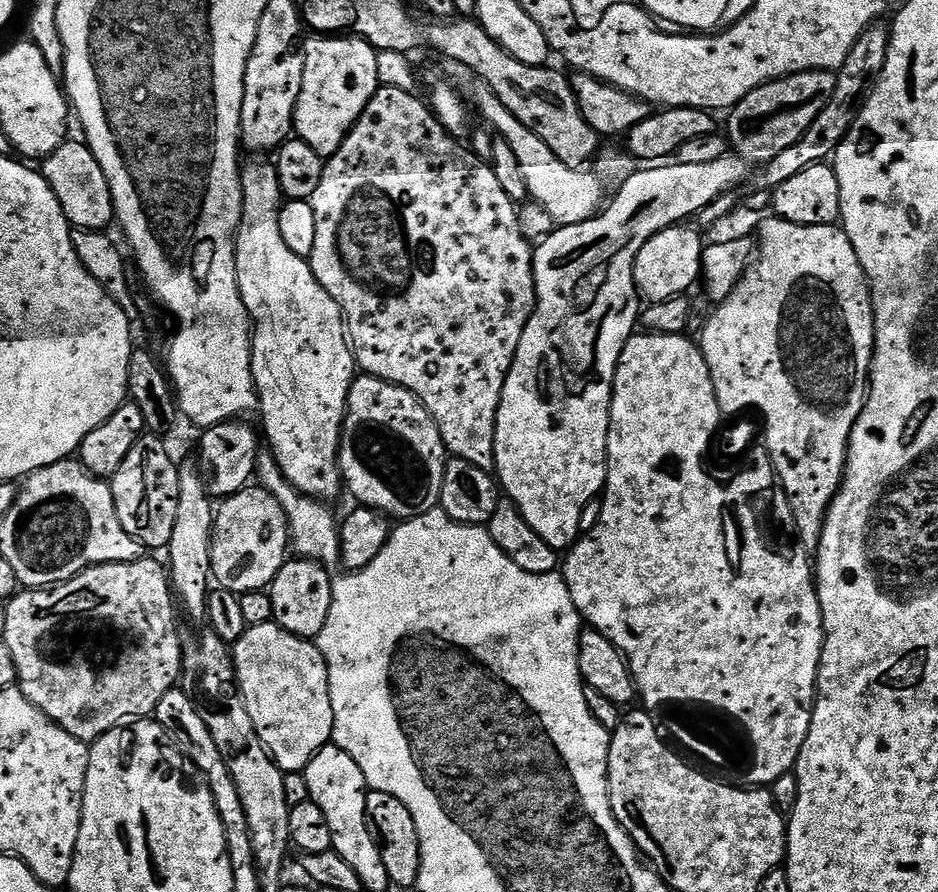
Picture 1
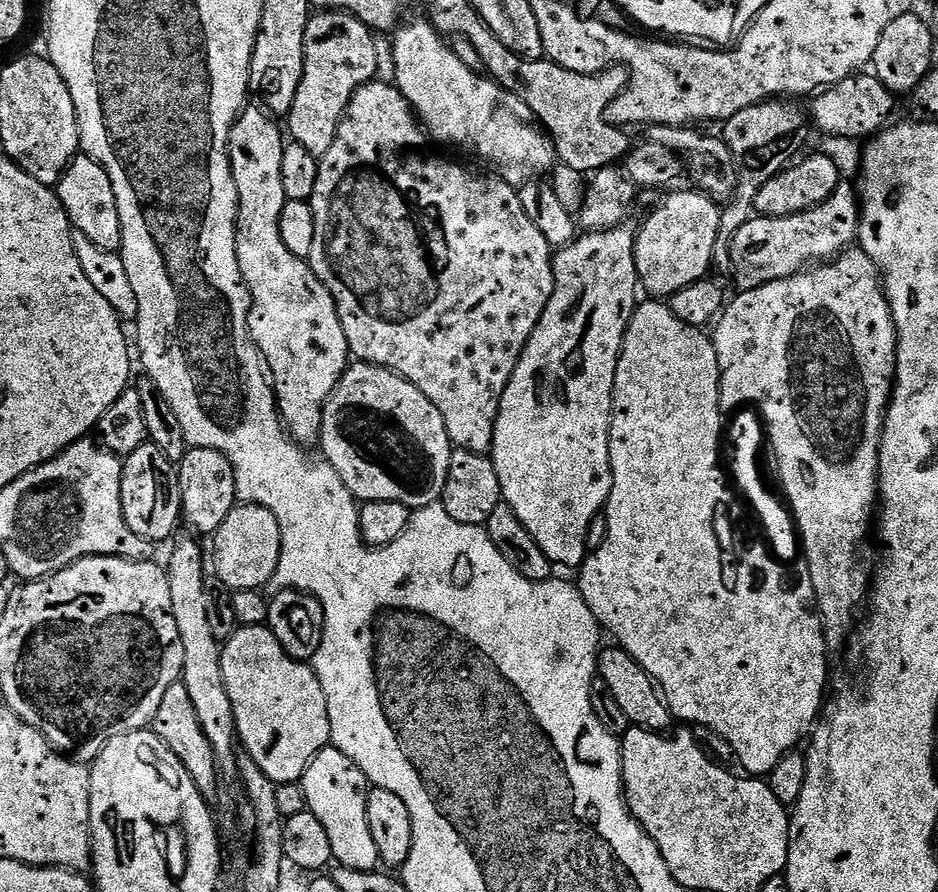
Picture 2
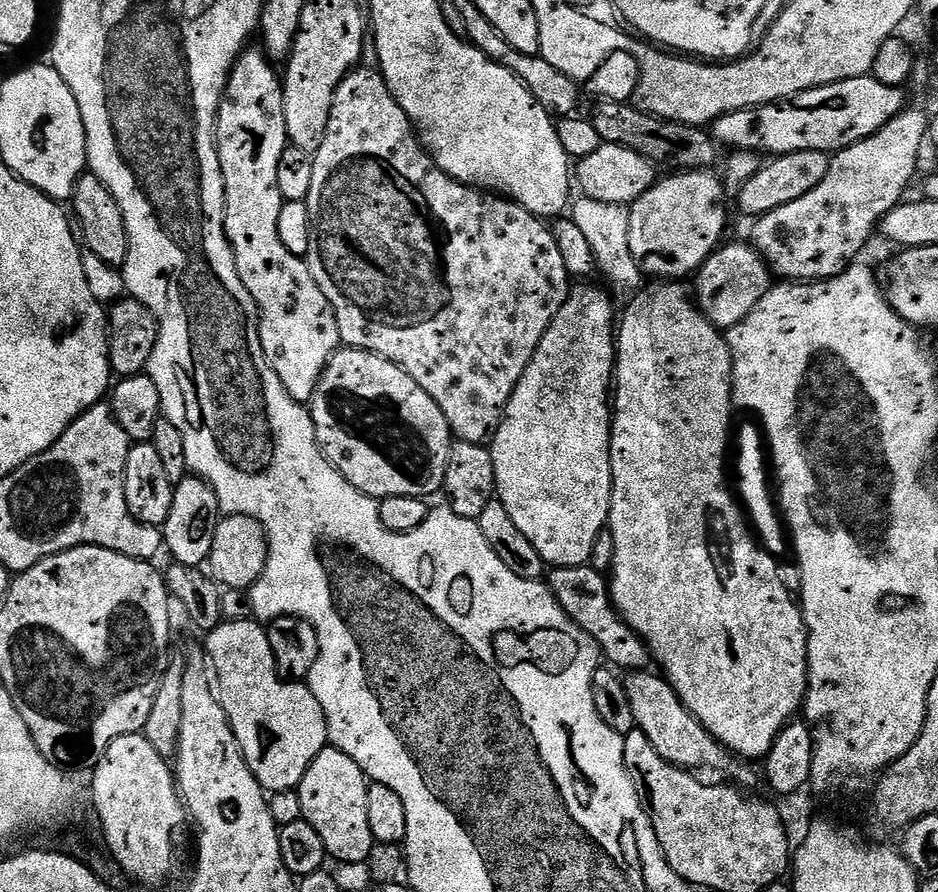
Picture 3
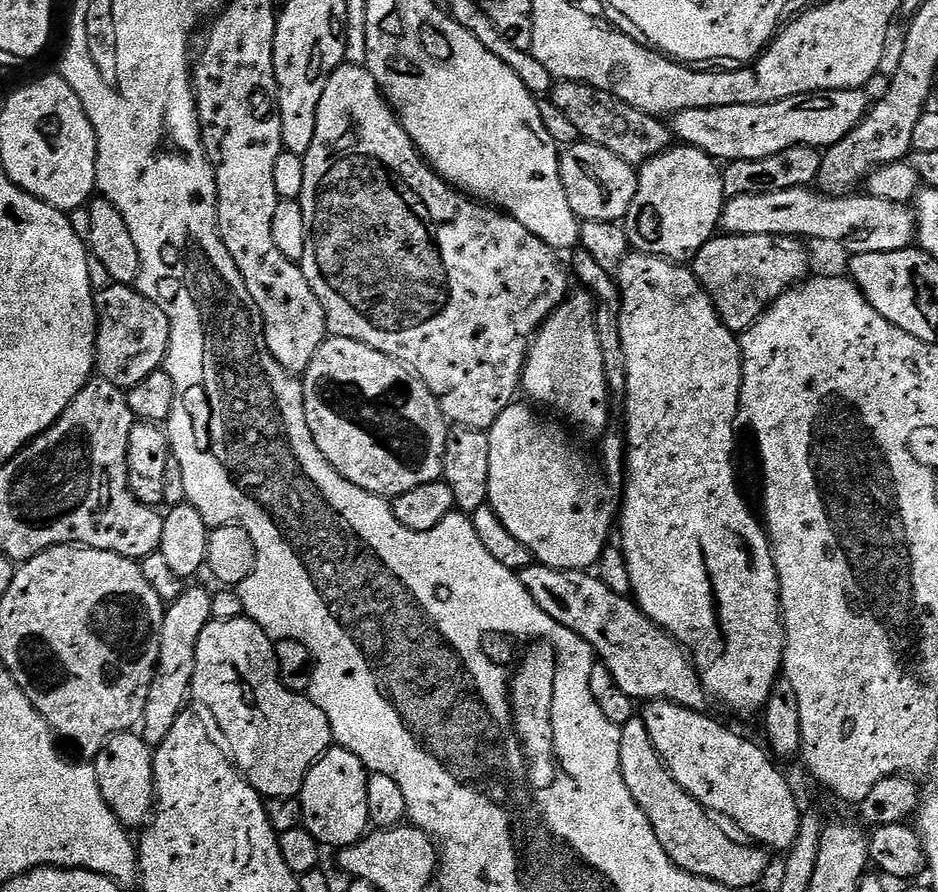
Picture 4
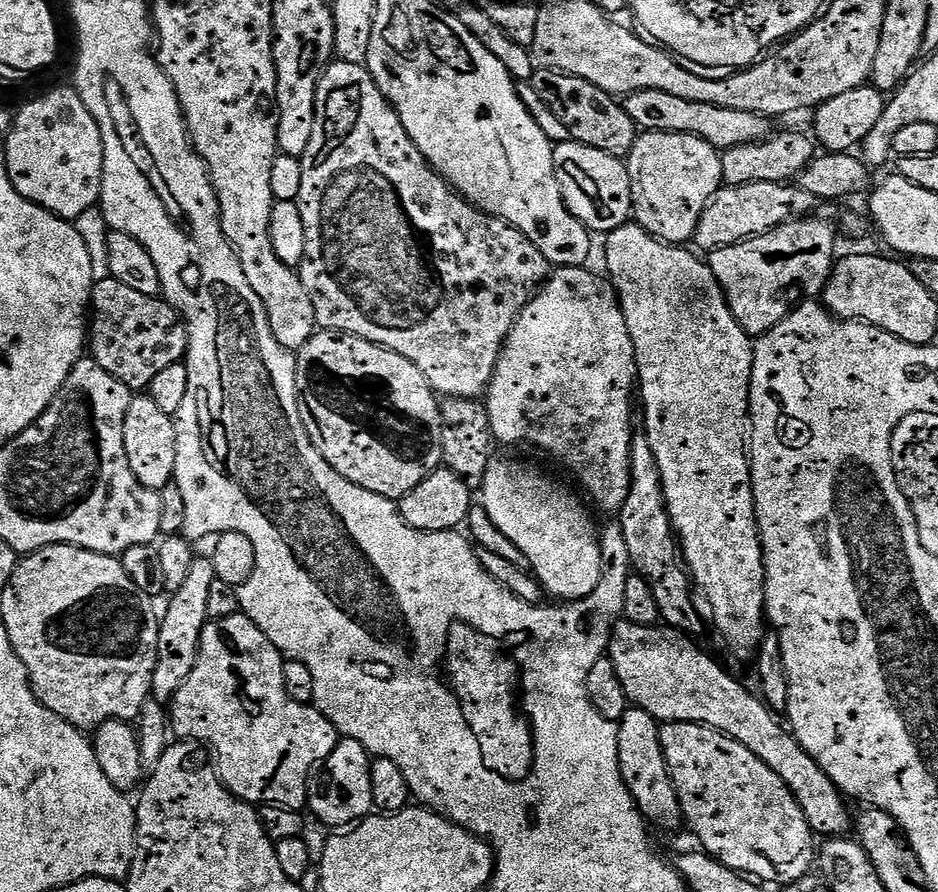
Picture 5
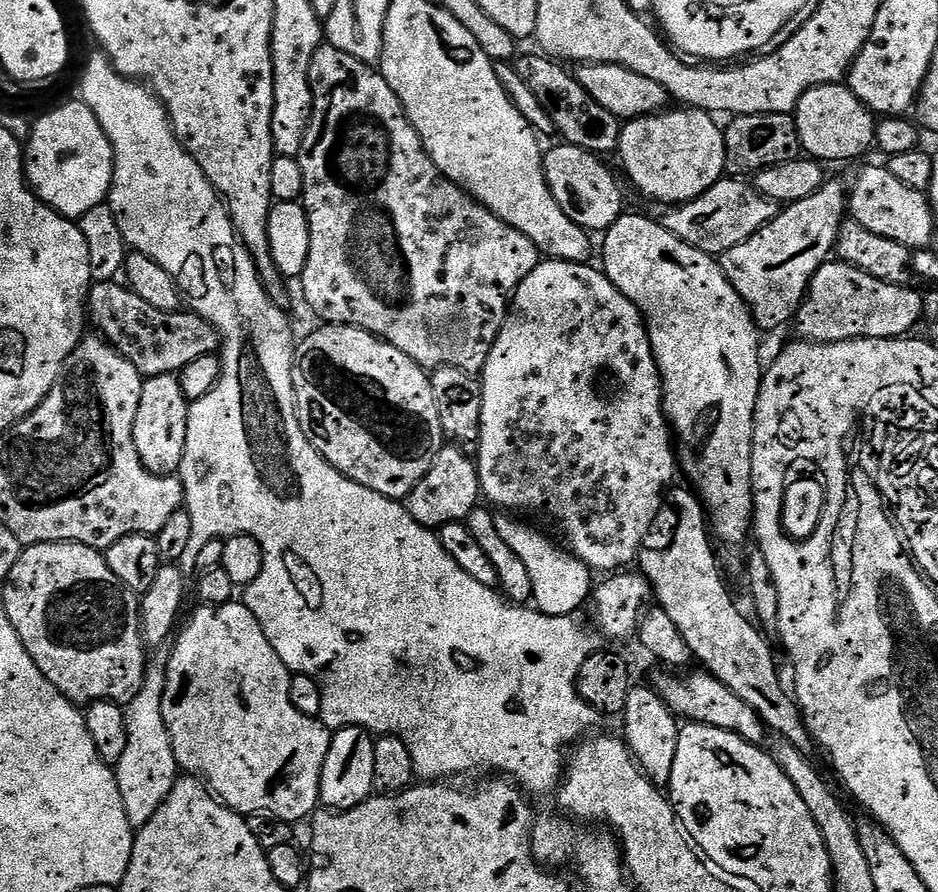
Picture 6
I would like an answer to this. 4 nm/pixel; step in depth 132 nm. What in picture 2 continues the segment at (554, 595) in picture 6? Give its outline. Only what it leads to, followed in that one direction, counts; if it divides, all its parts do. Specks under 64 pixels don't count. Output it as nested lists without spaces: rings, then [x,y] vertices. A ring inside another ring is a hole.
[[[625,222],[616,228],[608,231],[585,231],[577,235],[572,243],[559,249],[555,253],[552,269],[554,270],[554,294],[538,322],[534,326],[534,334],[530,334],[530,342],[526,350],[522,350],[522,358],[502,394],[502,407],[498,410],[498,418],[494,426],[494,442],[490,453],[494,462],[494,470],[498,470],[498,482],[502,484],[503,503],[510,505],[514,514],[530,530],[534,542],[542,546],[542,554],[550,558],[553,565],[564,568],[579,569],[584,563],[585,556],[589,550],[586,546],[586,534],[590,530],[590,522],[605,511],[610,490],[612,489],[612,467],[610,466],[610,430],[612,429],[612,395],[614,394],[614,374],[618,370],[618,358],[624,345],[624,335],[630,326],[630,318],[636,313],[638,303],[638,277],[636,274],[636,259],[634,249],[636,249],[635,227],[631,228],[631,223]]]

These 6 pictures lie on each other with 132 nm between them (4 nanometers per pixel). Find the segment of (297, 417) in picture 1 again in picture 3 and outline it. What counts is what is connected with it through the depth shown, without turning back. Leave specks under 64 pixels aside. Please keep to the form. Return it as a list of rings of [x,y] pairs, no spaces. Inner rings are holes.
[[[245,50],[241,52],[235,66],[232,68],[231,74],[228,75],[228,81],[224,87],[224,96],[220,99],[220,109],[216,115],[216,149],[218,150],[218,158],[222,166],[222,178],[224,179],[224,233],[230,242],[232,253],[236,259],[238,278],[242,278],[242,286],[246,286],[246,290],[250,290],[250,294],[256,303],[256,310],[260,313],[260,341],[262,342],[264,357],[266,362],[270,362],[274,374],[278,374],[286,394],[290,394],[290,398],[294,398],[299,404],[307,405],[312,399],[314,390],[318,386],[318,382],[322,378],[330,358],[341,347],[342,341],[340,339],[340,331],[338,330],[338,318],[334,314],[326,294],[322,294],[318,282],[314,282],[314,278],[308,269],[307,259],[290,254],[290,250],[286,250],[286,246],[282,246],[282,238],[278,238],[278,214],[282,214],[282,206],[286,203],[282,198],[282,190],[278,190],[278,162],[282,158],[282,150],[286,150],[290,145],[288,143],[288,135],[286,134],[284,85],[281,73],[278,71],[278,68],[276,72],[276,68],[277,65],[269,60],[263,51],[251,52],[251,50]]]

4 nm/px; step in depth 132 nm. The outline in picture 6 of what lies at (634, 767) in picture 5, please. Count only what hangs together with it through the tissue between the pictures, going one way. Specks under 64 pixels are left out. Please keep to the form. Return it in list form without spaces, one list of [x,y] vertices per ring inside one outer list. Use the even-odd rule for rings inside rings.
[[[634,686],[630,690],[630,698],[626,698],[626,710],[622,713],[624,733],[622,739],[632,752],[640,769],[657,786],[667,786],[670,774],[674,770],[674,754],[678,754],[678,734],[682,727],[681,721],[666,706],[666,702],[651,686]]]

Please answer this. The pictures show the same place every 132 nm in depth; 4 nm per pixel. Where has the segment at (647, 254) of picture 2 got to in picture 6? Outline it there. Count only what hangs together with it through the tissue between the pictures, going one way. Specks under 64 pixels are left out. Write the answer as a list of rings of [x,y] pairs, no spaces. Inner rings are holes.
[[[687,106],[679,109],[681,112],[672,112],[673,110],[665,110],[655,116],[643,116],[637,120],[627,121],[620,130],[620,147],[618,149],[618,157],[624,163],[624,172],[632,179],[632,184],[644,196],[649,196],[649,201],[675,206],[677,204],[685,204],[694,198],[698,198],[706,190],[710,190],[710,186],[714,186],[725,175],[726,169],[724,166],[724,134],[721,125],[716,125],[711,115],[700,111],[699,108],[690,108]]]

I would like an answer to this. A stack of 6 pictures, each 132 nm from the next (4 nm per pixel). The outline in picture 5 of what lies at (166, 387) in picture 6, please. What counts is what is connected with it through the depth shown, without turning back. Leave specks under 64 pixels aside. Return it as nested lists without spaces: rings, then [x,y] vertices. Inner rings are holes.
[[[150,394],[133,395],[130,410],[126,410],[126,422],[122,426],[122,442],[126,442],[126,458],[130,458],[130,470],[134,470],[134,478],[147,488],[162,489],[173,483],[178,462],[178,438],[176,437],[176,421],[166,414]]]

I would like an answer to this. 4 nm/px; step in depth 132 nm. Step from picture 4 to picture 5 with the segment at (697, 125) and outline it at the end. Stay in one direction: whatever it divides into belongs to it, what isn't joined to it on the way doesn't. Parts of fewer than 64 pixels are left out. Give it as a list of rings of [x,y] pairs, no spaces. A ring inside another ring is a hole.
[[[638,90],[622,100],[626,114],[633,119],[640,132],[669,132],[670,134],[690,134],[710,142],[717,150],[753,144],[770,135],[769,117],[746,110],[719,108],[710,102],[690,102],[690,98],[677,98],[666,94],[666,90]]]

